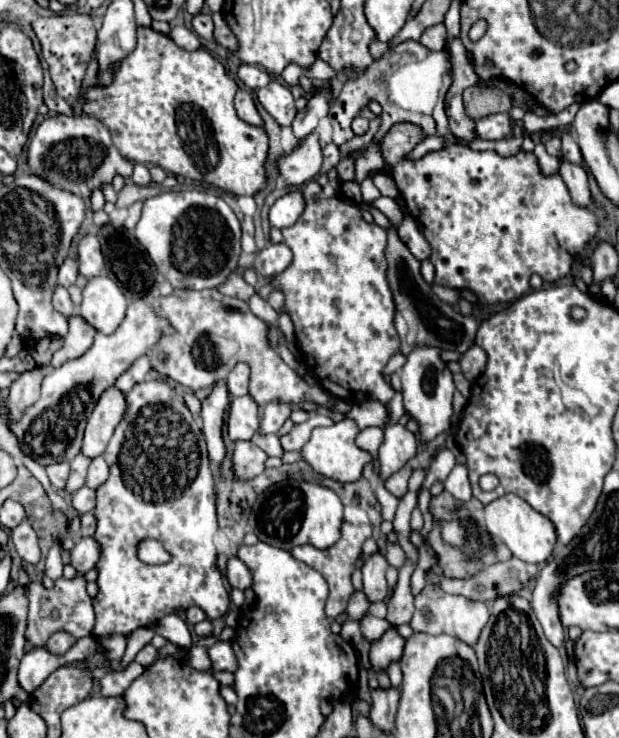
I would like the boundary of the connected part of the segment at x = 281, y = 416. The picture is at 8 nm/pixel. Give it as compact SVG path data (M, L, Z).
M272 401L264 407L262 421L260 421L260 431L262 433L276 433L282 423L290 417L290 413L296 409L296 405L288 405L282 401Z

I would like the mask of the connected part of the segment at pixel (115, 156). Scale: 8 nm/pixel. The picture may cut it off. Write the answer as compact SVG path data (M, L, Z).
M56 115L44 119L28 145L28 165L30 173L40 175L52 185L72 191L84 199L90 197L92 189L102 187L102 183L110 183L116 173L126 179L132 177L132 163L112 145L108 127L88 115Z

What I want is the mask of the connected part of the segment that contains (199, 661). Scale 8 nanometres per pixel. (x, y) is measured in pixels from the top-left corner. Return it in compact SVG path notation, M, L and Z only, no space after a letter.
M192 647L190 649L190 665L198 671L210 669L210 657L208 657L208 647Z

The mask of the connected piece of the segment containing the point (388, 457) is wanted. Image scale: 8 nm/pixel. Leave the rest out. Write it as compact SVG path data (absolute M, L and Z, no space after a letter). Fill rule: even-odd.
M402 425L388 427L376 459L380 463L378 469L380 481L386 481L390 475L400 471L404 463L416 455L416 447L418 447L416 435L410 433L406 427Z

